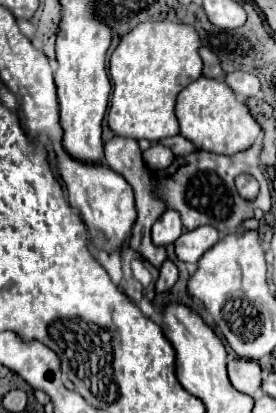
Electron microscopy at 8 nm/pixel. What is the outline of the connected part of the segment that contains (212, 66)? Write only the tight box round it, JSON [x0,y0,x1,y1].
[200,48,226,80]

